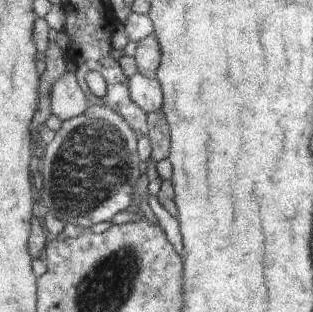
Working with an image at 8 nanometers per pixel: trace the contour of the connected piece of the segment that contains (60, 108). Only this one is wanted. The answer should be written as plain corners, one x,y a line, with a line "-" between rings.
67,72
53,88
53,112
64,122
82,116
91,106
89,96
83,90
78,74

